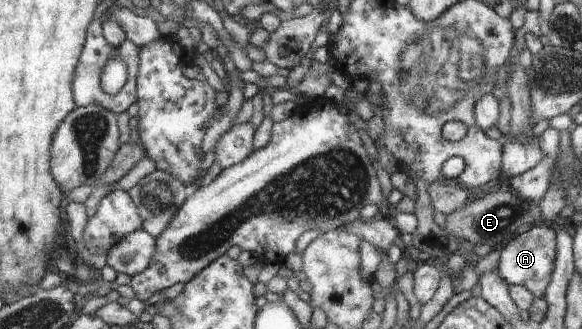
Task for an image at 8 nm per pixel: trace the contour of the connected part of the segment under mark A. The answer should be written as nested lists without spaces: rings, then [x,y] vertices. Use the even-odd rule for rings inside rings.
[[[544,224],[533,227],[522,234],[510,238],[510,241],[501,250],[497,272],[510,285],[523,285],[531,291],[534,298],[544,298],[549,286],[554,262],[557,254],[556,232]]]

